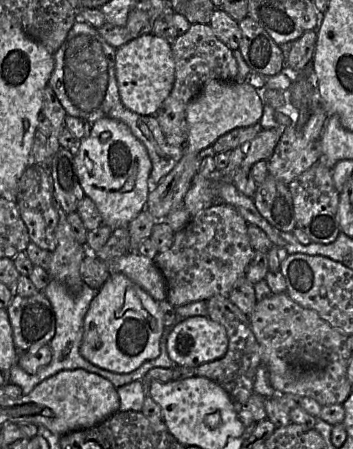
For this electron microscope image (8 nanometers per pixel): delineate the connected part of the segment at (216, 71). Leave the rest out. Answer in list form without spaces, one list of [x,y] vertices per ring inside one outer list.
[[[191,24],[184,34],[178,35],[171,44],[175,63],[175,81],[173,88],[154,116],[171,145],[184,147],[188,137],[186,109],[190,101],[210,80],[235,80],[238,64],[233,51],[219,40],[208,24]]]

